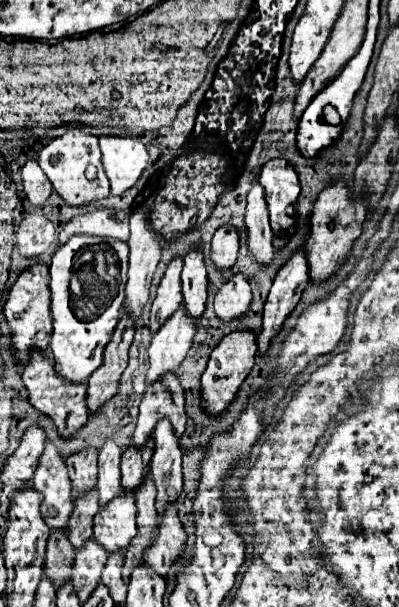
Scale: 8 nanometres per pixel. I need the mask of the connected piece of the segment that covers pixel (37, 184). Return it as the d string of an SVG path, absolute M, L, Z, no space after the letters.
M30 159L22 167L22 185L24 185L24 193L30 201L30 205L34 205L34 207L42 205L52 193L52 185L50 185L48 177L44 175L44 171L40 169L40 165L34 159Z

